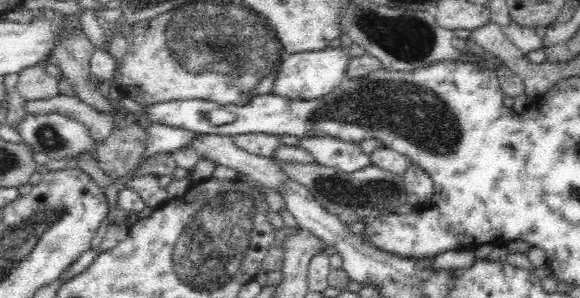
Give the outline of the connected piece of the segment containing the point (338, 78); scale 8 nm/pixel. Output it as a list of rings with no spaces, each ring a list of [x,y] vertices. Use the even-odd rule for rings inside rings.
[[[325,46],[323,50],[311,52],[283,53],[280,67],[276,74],[272,93],[291,100],[313,100],[329,94],[345,79],[347,65],[353,56],[347,48]]]

